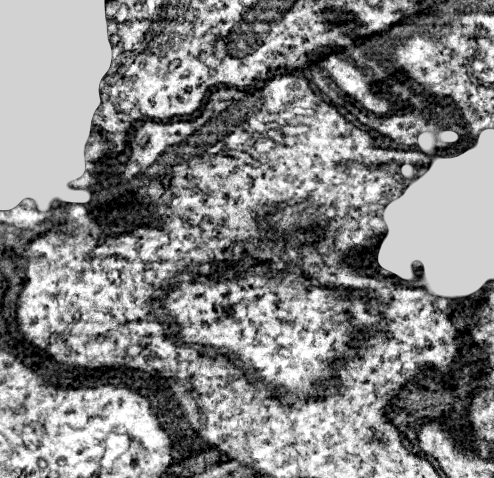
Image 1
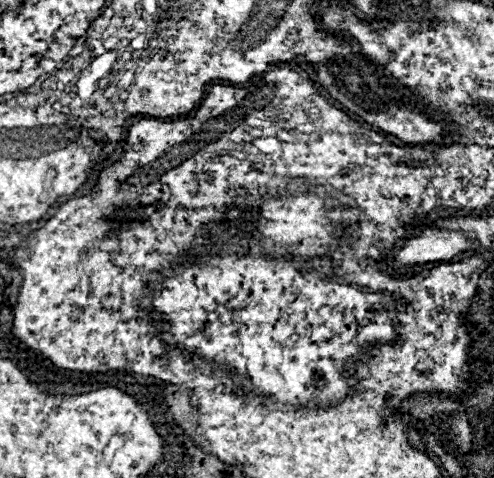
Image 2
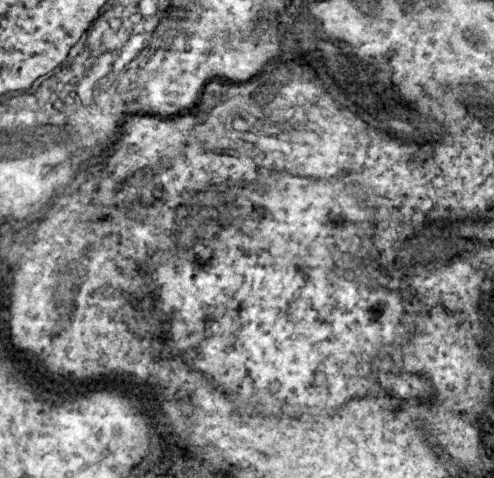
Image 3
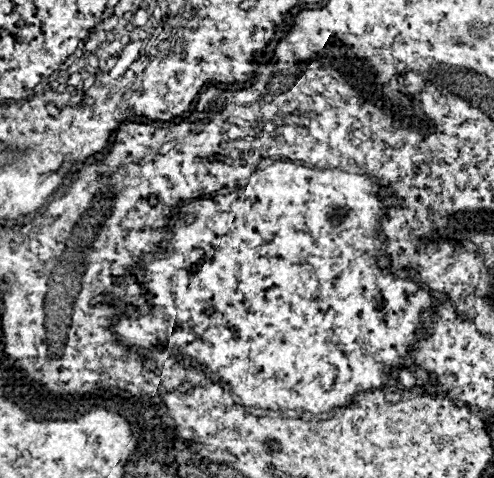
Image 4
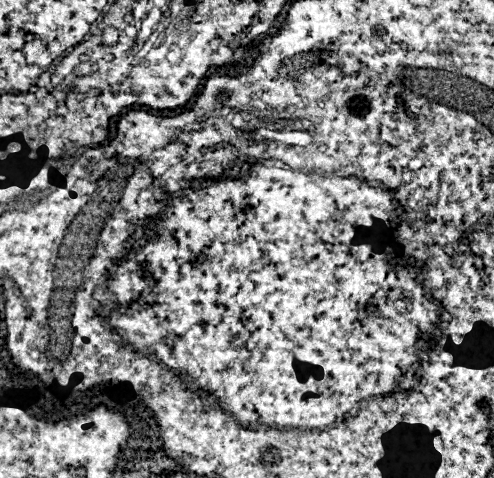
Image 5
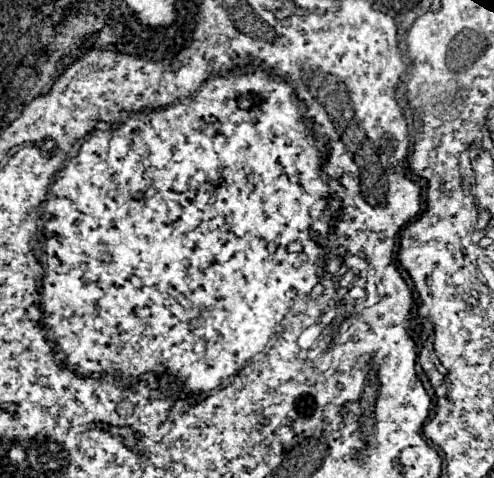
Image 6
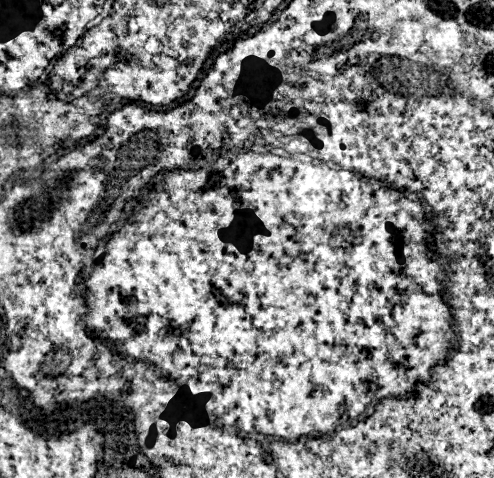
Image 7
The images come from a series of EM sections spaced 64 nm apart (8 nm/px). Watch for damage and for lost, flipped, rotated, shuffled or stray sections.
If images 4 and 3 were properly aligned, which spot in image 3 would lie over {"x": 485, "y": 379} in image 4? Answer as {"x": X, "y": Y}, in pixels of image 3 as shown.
{"x": 481, "y": 388}

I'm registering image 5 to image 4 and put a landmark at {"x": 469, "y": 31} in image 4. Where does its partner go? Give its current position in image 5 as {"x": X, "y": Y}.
{"x": 465, "y": 40}

